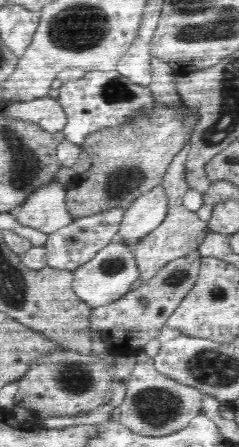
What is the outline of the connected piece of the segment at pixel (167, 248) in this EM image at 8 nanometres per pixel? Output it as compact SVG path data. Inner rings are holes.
M187 140L185 146L179 150L179 154L171 160L169 169L163 178L161 185L163 185L165 189L168 200L167 214L163 222L146 237L141 238L141 240L129 246L133 251L133 256L139 269L138 284L149 282L149 280L159 272L159 269L162 269L173 259L182 257L191 251L197 251L203 242L203 238L205 238L205 234L209 232L208 222L199 218L196 212L185 208L182 203L183 197L189 188L184 175L185 160L187 160L189 148L191 148L191 143L190 140Z

